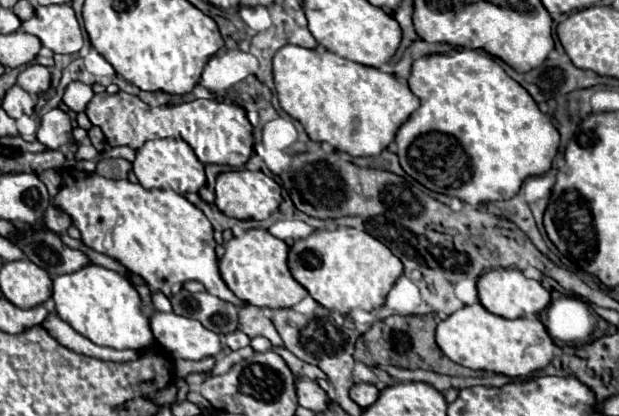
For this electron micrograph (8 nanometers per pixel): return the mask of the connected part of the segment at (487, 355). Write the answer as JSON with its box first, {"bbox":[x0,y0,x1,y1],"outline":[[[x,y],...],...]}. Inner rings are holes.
{"bbox":[436,303,554,377],"outline":[[[480,303],[454,311],[436,327],[436,343],[442,353],[468,369],[502,373],[506,377],[528,377],[544,369],[554,357],[554,341],[538,319],[504,319],[486,311]]]}

